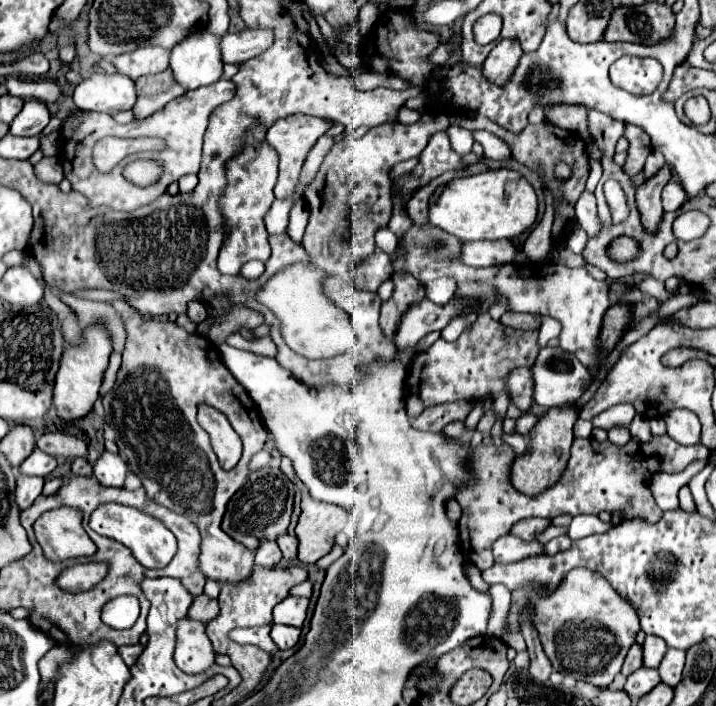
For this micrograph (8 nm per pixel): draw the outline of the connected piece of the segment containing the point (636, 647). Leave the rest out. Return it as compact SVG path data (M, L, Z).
M633 644L631 646L631 650L627 652L627 658L625 658L625 664L623 664L623 674L625 676L629 676L631 672L635 672L637 668L641 668L643 666L643 646L641 644Z

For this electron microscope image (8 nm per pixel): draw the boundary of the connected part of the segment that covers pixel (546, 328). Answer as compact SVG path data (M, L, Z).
M543 318L543 324L539 328L539 348L543 348L551 338L557 338L561 332L561 324L553 318Z

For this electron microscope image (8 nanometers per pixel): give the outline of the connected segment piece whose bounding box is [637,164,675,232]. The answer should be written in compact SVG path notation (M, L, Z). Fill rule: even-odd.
M665 164L653 178L647 178L639 188L637 188L637 208L641 212L641 220L643 226L647 230L655 230L661 214L663 214L663 206L661 206L661 190L663 186L673 178L673 168L669 164Z

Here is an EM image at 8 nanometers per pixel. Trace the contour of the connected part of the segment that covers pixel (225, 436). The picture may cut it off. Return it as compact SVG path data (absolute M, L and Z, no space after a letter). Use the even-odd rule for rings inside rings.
M201 404L197 412L197 420L201 428L209 434L213 452L217 454L221 468L223 470L235 468L235 464L241 458L241 438L229 424L227 416L207 404Z

